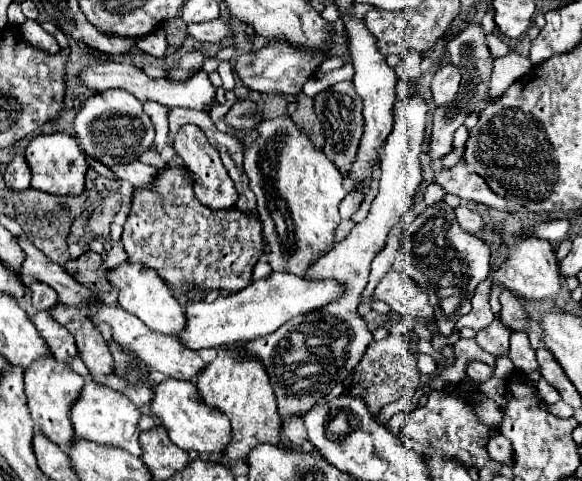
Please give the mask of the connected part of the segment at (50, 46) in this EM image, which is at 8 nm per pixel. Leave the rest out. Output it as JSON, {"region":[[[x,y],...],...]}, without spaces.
{"region":[[[27,20],[21,26],[21,34],[29,40],[29,44],[37,44],[39,48],[43,48],[45,52],[59,52],[59,44],[55,42],[55,38],[51,34],[47,34],[39,22],[35,20]]]}

